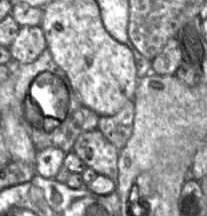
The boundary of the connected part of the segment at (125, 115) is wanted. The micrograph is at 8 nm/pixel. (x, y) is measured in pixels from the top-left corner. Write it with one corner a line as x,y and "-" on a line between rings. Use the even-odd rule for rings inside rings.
129,100
117,114
99,118
98,129
119,151
132,135
134,113
133,100

